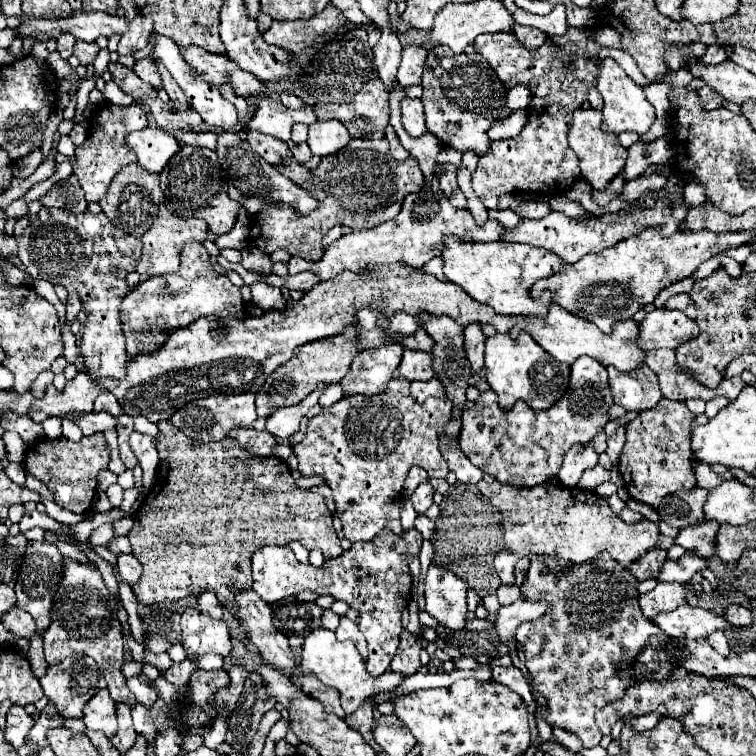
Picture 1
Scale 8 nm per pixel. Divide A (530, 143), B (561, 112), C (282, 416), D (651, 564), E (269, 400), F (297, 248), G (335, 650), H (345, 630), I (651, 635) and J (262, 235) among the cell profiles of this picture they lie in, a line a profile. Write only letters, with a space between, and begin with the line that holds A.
A B
C
D
E
F J
G
H
I

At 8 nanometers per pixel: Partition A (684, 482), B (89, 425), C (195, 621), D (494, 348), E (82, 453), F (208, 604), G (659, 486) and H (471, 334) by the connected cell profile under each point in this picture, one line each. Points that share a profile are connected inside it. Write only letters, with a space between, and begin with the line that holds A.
A G
B
C
D
E
F
H

